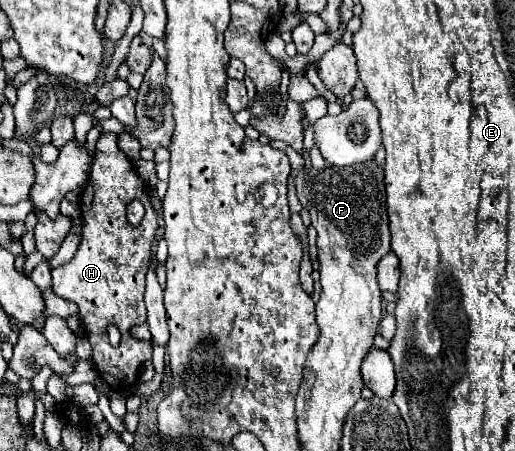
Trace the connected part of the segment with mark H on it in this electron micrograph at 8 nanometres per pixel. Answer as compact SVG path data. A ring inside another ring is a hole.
M101 134L97 152L93 158L91 178L81 192L81 220L83 240L71 262L51 270L53 292L69 302L75 302L83 322L85 336L91 344L91 360L103 382L113 390L125 390L137 384L141 368L151 360L151 344L137 340L131 328L145 322L145 270L151 260L151 246L159 228L157 214L145 190L145 182L137 176L133 164L117 146L117 134ZM137 198L145 206L145 218L135 228L125 218L127 204ZM115 324L121 332L121 344L115 348L109 344L107 326Z

